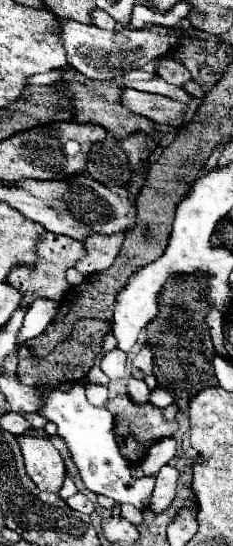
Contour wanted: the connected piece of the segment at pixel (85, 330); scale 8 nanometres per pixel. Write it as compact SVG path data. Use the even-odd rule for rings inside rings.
M80 319L72 327L72 333L68 339L60 341L58 347L48 355L48 357L36 357L30 351L28 343L20 343L18 347L18 381L24 385L58 385L62 381L78 381L88 375L90 367L94 361L102 355L102 337L110 333L110 323L108 321L98 321L98 319Z

